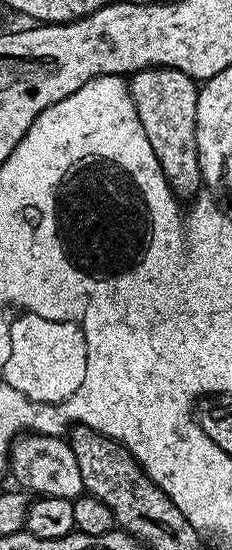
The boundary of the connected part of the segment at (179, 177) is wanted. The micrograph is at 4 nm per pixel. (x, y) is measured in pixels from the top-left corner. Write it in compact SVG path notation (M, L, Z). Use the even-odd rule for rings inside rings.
M147 68L132 73L128 85L140 125L143 126L143 132L151 143L151 150L155 153L173 195L179 200L193 197L203 186L195 122L200 92L198 83L174 68Z

